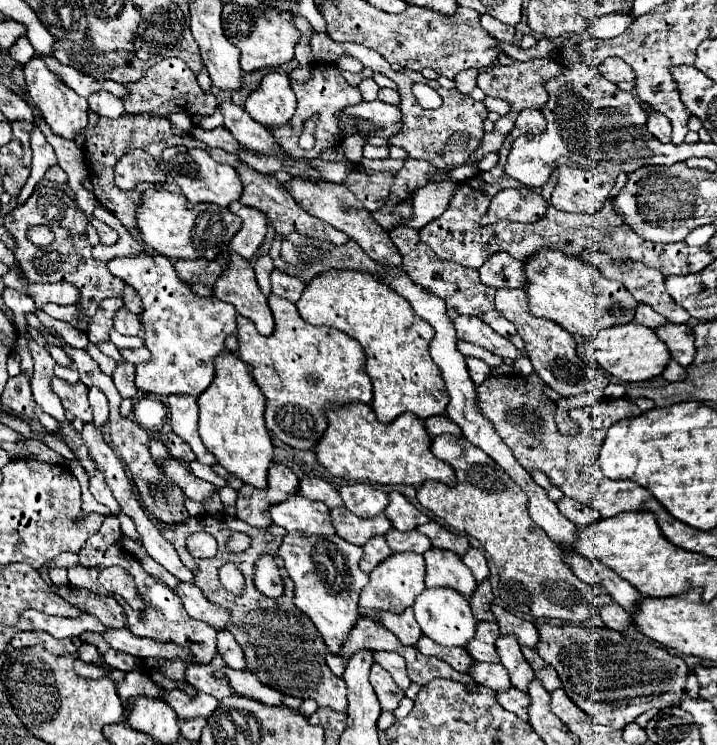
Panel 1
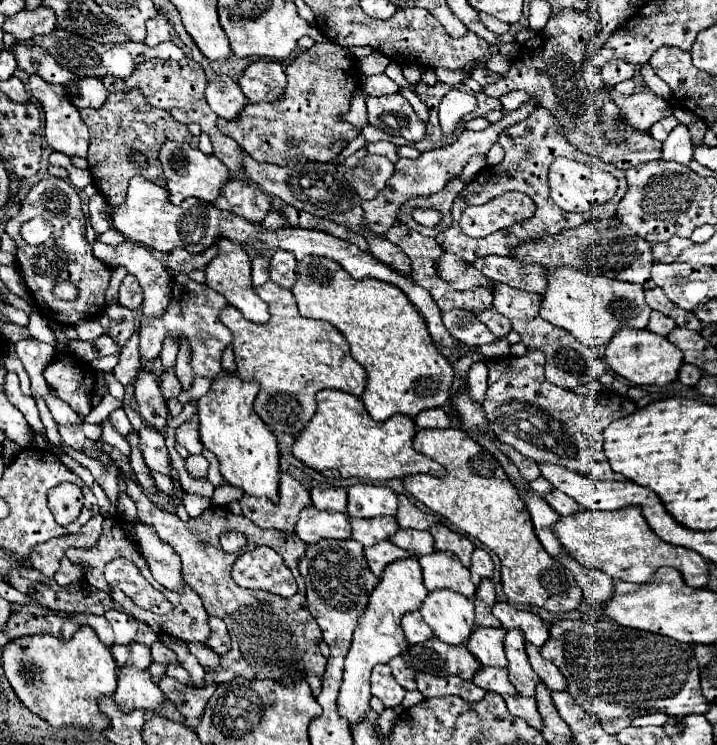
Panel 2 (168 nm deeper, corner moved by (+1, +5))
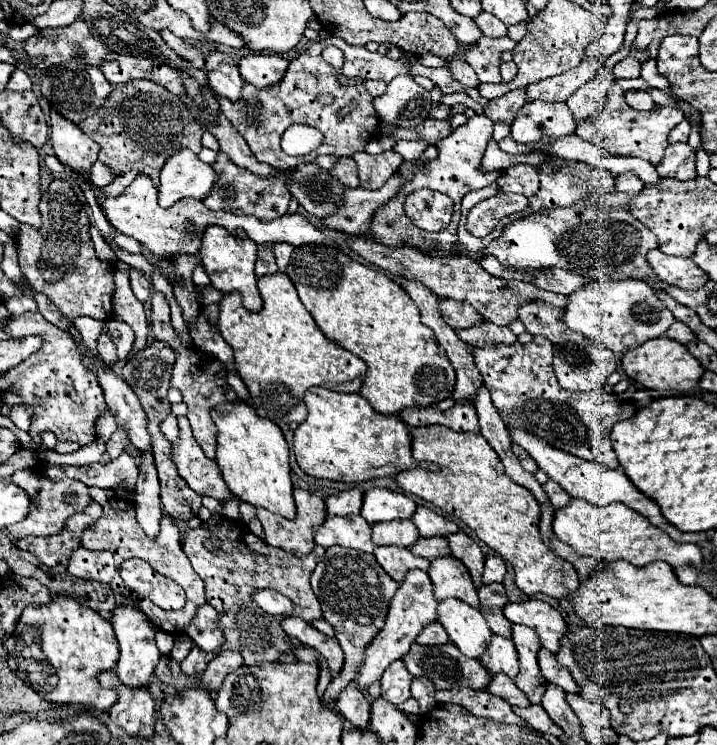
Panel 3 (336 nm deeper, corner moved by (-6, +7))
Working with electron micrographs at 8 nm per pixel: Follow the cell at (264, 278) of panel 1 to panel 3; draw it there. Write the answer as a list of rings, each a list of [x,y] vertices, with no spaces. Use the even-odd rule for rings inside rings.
[[[261,247],[259,249],[259,255],[257,255],[257,261],[255,261],[255,275],[257,277],[263,277],[263,275],[271,275],[271,273],[277,273],[277,265],[275,265],[275,257],[273,257],[273,251],[271,247]]]

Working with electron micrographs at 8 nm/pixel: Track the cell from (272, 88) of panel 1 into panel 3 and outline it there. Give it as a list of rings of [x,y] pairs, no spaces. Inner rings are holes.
[[[249,53],[239,59],[241,77],[255,87],[271,87],[283,79],[289,61],[273,57],[275,53]]]

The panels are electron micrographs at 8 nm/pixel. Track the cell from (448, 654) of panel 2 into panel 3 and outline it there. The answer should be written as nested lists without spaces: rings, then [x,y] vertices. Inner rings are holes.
[[[451,643],[447,645],[435,645],[435,647],[423,647],[423,645],[413,645],[409,649],[407,655],[403,655],[403,663],[405,667],[411,671],[411,675],[415,677],[427,677],[435,683],[437,689],[461,689],[461,687],[469,687],[475,691],[481,691],[489,685],[491,675],[489,671],[481,665],[481,661],[473,659],[469,661],[457,647],[453,647]]]

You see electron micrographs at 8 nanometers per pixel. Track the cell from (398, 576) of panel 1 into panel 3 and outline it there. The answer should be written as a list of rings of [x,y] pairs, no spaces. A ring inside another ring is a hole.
[[[419,569],[409,571],[405,581],[401,583],[399,591],[391,599],[387,621],[385,621],[383,629],[379,631],[377,639],[373,643],[369,643],[369,647],[365,651],[365,663],[361,665],[359,677],[353,683],[361,689],[367,689],[373,681],[381,679],[385,667],[391,665],[395,659],[401,659],[409,651],[409,647],[415,643],[415,637],[423,631],[423,627],[433,621],[437,621],[437,601],[431,591],[431,579],[425,571],[419,571]]]

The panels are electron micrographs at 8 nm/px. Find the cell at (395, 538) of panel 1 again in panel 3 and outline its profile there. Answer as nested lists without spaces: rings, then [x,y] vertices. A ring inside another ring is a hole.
[[[419,539],[419,543],[415,543],[415,547],[411,547],[411,551],[417,555],[417,557],[425,557],[429,561],[437,559],[437,557],[445,557],[445,555],[451,555],[451,549],[449,549],[449,541],[447,539]]]

